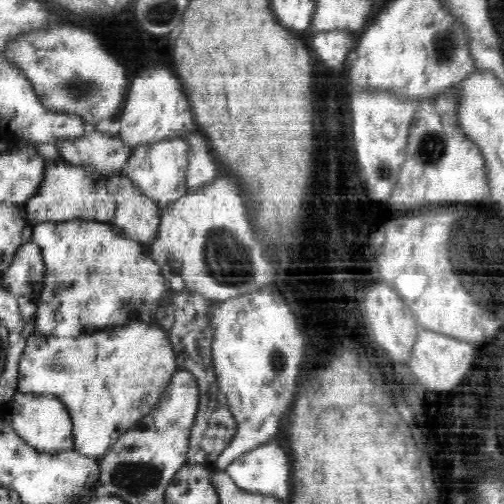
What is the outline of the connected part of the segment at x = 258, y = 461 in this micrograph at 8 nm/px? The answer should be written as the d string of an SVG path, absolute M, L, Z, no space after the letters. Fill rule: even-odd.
M261 444L236 457L224 471L242 490L278 498L290 494L290 458L280 444Z

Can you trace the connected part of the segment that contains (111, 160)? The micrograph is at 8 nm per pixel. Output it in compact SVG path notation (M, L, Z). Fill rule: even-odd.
M94 126L76 141L56 142L64 160L72 166L84 166L96 180L122 173L132 153L117 135L98 131Z

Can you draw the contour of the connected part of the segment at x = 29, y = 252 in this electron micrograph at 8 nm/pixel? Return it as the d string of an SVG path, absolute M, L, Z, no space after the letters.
M32 241L21 244L10 266L1 275L4 286L13 295L31 299L40 296L45 277L41 248Z

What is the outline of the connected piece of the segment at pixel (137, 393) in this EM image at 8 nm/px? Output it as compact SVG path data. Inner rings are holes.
M143 320L88 336L52 337L34 332L20 358L17 390L60 398L72 418L74 450L99 459L140 418L151 414L178 368L167 331Z

